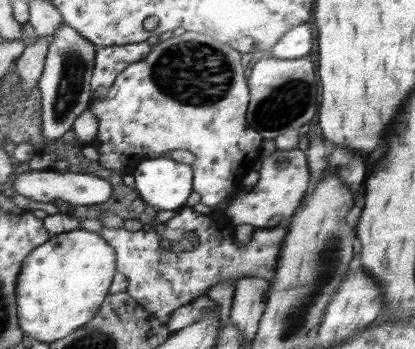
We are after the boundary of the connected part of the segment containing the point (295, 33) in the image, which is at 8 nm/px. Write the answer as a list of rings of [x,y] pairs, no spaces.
[[[305,22],[302,25],[295,26],[282,37],[282,40],[271,49],[269,56],[275,58],[301,58],[308,55],[311,50],[311,24]]]

